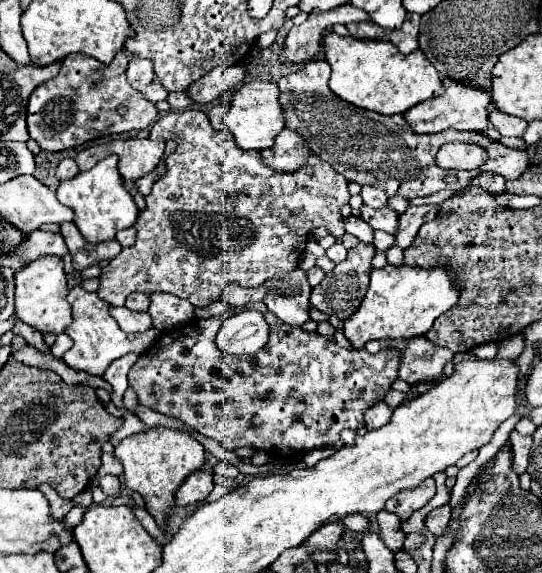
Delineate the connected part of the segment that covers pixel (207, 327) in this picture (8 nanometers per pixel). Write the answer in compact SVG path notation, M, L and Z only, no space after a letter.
M261 302L245 308L261 310L269 320L271 340L261 352L253 356L227 356L217 348L215 336L219 332L219 324L225 316L233 314L231 310L207 320L195 318L173 332L163 332L135 362L129 372L129 386L137 392L139 402L165 416L179 418L199 434L215 438L229 452L241 446L251 446L255 450L265 450L267 454L289 456L301 450L333 446L339 440L341 430L361 428L365 410L383 400L391 382L397 378L401 364L399 350L381 350L377 354L369 354L365 350L351 352L319 334L309 334L303 328L293 328L281 322Z

